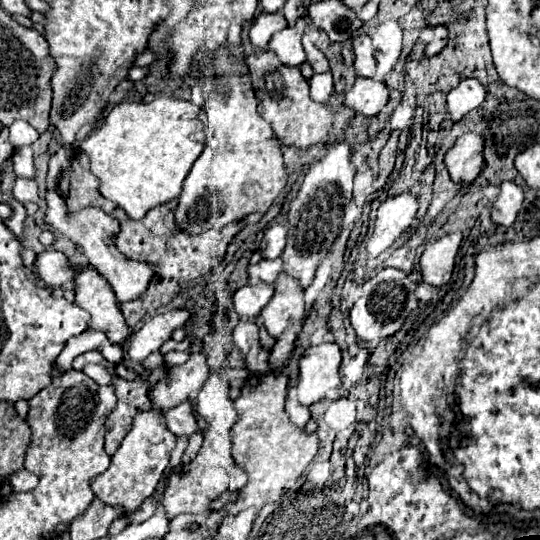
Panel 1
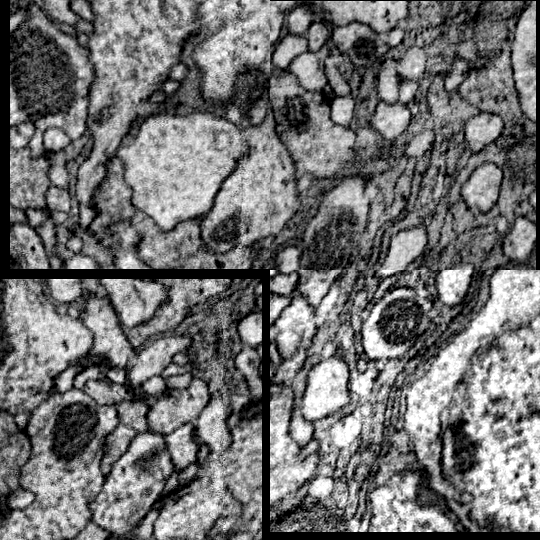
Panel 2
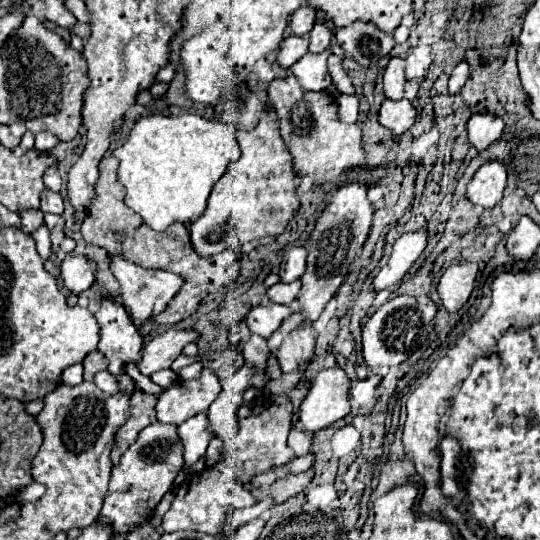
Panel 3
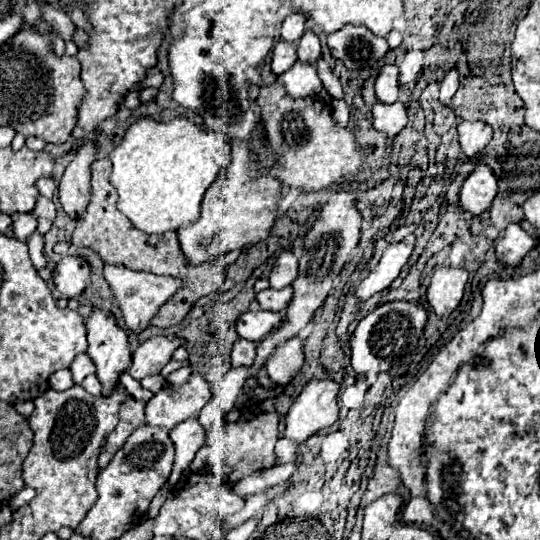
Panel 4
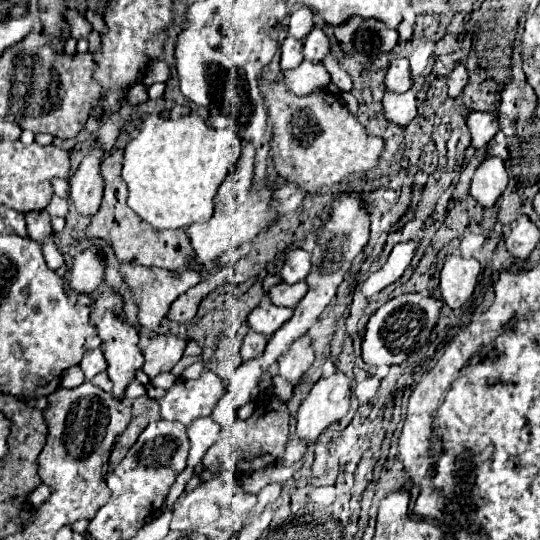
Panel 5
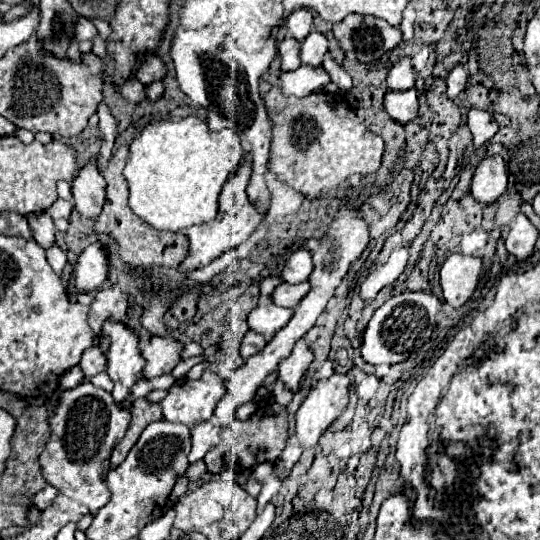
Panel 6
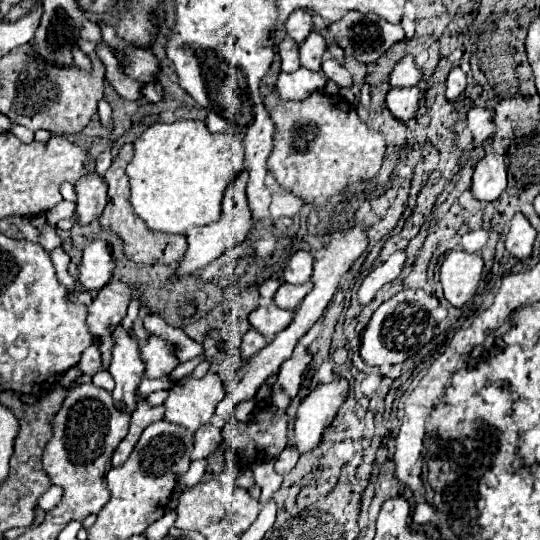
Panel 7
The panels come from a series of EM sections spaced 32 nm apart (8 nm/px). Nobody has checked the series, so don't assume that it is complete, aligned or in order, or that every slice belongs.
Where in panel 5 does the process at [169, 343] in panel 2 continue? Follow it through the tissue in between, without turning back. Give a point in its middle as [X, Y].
[163, 353]

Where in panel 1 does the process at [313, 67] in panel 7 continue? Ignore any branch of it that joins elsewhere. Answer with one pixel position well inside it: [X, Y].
[294, 8]

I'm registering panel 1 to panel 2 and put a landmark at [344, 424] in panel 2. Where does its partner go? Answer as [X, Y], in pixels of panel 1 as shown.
[339, 407]

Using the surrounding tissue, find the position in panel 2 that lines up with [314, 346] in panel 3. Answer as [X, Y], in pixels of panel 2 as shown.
[313, 338]

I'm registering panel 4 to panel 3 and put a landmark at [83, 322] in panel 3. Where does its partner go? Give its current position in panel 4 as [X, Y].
[72, 326]

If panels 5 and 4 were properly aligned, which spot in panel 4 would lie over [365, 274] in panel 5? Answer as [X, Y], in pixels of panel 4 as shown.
[354, 280]

